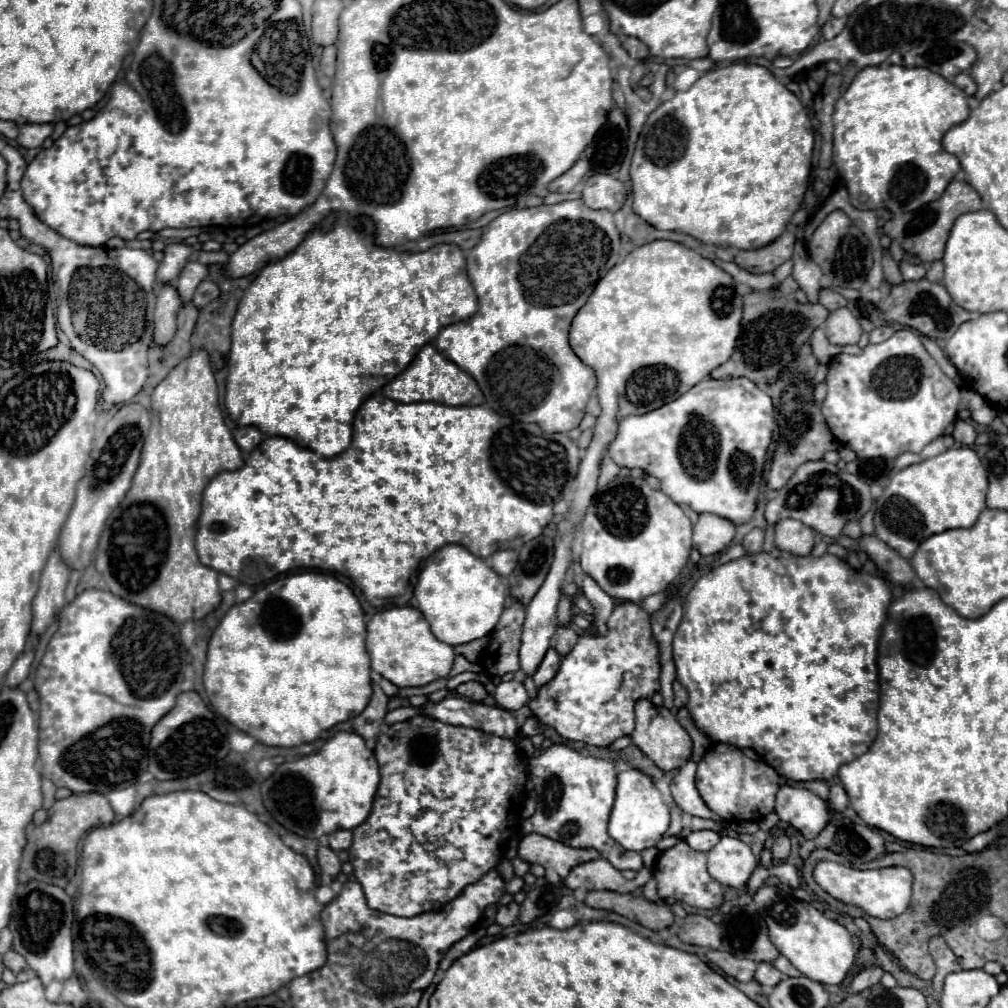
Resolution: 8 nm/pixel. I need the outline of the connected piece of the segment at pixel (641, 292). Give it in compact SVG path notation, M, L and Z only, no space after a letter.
M652 241L636 247L624 261L616 263L602 281L598 281L594 293L576 313L570 327L570 345L574 353L596 371L598 399L602 407L600 421L594 427L594 439L578 469L578 489L596 485L606 445L614 439L622 417L642 415L678 399L686 389L706 379L718 365L728 361L736 349L740 319L742 297L738 299L734 279L710 259L704 259L696 251L674 241Z

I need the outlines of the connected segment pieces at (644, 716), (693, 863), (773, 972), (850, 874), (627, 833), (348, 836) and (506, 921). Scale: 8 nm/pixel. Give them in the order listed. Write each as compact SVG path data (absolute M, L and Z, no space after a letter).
M650 699L636 701L636 727L632 731L632 743L638 745L660 769L672 771L682 767L692 755L692 739L684 727L674 719L672 713L662 711Z
M678 841L674 847L662 851L654 865L654 879L658 883L658 895L662 899L674 897L696 909L720 909L724 903L724 891L706 871L706 853L694 851L686 841Z
M758 963L758 969L756 969L754 979L756 979L760 985L774 987L774 985L778 985L778 981L782 981L782 973L780 973L772 963Z
M822 861L814 869L816 883L826 889L832 897L862 907L868 915L890 919L906 911L910 903L910 887L912 887L912 873L906 867L886 867L874 871L860 871L852 867L842 867L840 863Z
M632 767L622 769L618 773L616 801L608 821L608 835L624 849L644 851L648 847L654 847L664 837L668 825L670 825L670 813L654 781L638 769L632 769Z
M338 829L338 831L334 831L334 833L328 835L328 845L334 851L348 849L350 847L350 841L352 841L352 831L348 831L348 829Z
M512 901L508 905L500 905L496 911L496 923L500 923L502 927L510 927L516 919L518 919L518 905Z

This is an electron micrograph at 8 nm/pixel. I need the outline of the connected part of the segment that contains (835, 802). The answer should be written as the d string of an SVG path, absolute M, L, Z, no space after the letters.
M832 785L830 795L828 795L828 805L832 811L844 811L848 807L848 797L842 785Z

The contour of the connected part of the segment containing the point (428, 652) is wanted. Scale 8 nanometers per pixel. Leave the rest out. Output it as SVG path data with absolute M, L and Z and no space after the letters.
M390 607L372 615L368 621L366 649L372 669L398 687L424 687L430 681L448 677L456 657L450 645L432 635L428 621L416 607Z

